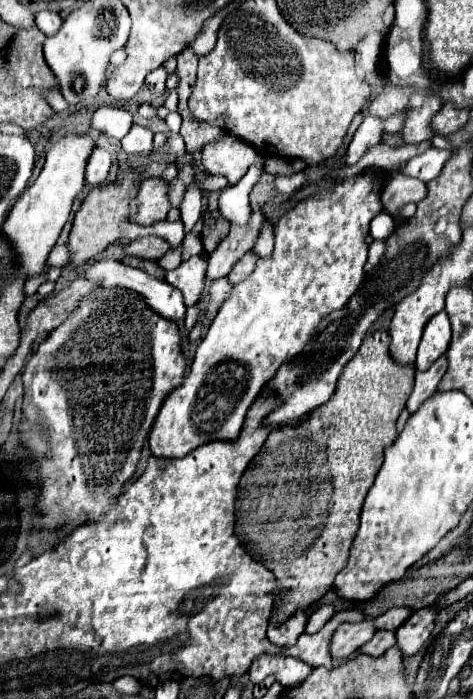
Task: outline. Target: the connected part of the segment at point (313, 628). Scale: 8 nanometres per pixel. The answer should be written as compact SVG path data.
M320 604L316 610L314 610L314 614L310 616L310 620L308 620L308 626L306 626L306 632L318 632L330 618L334 616L334 606L332 604Z

